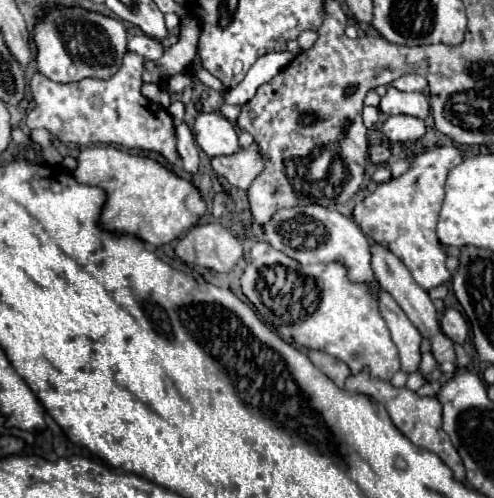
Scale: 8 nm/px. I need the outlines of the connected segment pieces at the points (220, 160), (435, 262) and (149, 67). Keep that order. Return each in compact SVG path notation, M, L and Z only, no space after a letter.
M250 144L246 150L234 154L234 156L218 156L212 158L212 168L224 176L232 186L240 190L248 190L252 184L252 178L264 170L264 158L260 158L260 148Z
M438 146L416 154L410 160L410 168L402 176L378 184L378 188L352 210L352 218L362 228L362 232L378 244L388 244L392 254L404 262L412 278L424 290L432 290L452 280L452 274L446 268L448 252L436 236L436 224L444 200L444 180L448 170L460 162L460 150L454 146Z
M184 16L180 22L178 42L164 48L160 60L144 64L144 82L160 82L178 72L184 72L196 58L200 24L194 16Z

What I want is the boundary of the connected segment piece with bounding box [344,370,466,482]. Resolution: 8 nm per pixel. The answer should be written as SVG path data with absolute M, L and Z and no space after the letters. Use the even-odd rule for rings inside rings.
M360 372L356 376L350 376L346 380L346 386L344 386L346 392L350 394L366 394L370 398L374 398L376 402L384 404L394 426L418 448L424 448L424 450L430 450L434 452L436 456L442 458L442 462L454 472L454 478L458 482L466 482L466 472L464 472L464 464L456 452L456 448L452 446L448 434L442 430L442 406L440 406L440 400L438 398L420 398L416 396L412 390L408 390L406 386L404 388L394 388L390 382L384 382L384 380L370 380L368 378L368 372Z

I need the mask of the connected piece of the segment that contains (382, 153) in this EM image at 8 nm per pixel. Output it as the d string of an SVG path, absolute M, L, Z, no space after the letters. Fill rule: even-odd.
M374 146L374 148L370 148L370 158L372 158L374 164L384 164L384 162L388 162L390 156L392 156L392 152L390 152L388 146Z

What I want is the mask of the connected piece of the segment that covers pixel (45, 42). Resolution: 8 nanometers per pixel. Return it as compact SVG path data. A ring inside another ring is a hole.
M60 8L46 14L34 28L38 46L38 72L54 82L80 82L84 78L108 80L122 66L126 54L126 28L120 20L84 8Z

